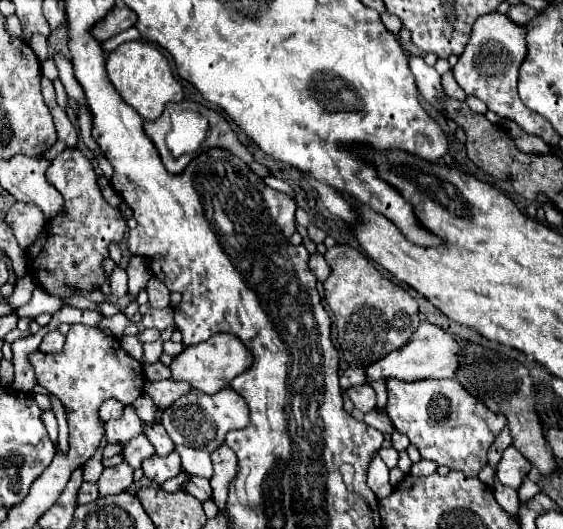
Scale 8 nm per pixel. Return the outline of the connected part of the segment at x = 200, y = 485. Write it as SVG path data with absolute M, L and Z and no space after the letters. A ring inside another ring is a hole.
M192 477L190 483L184 485L184 491L192 493L194 497L198 497L200 501L206 501L212 497L212 487L210 487L210 481L208 479L202 479L202 477Z

